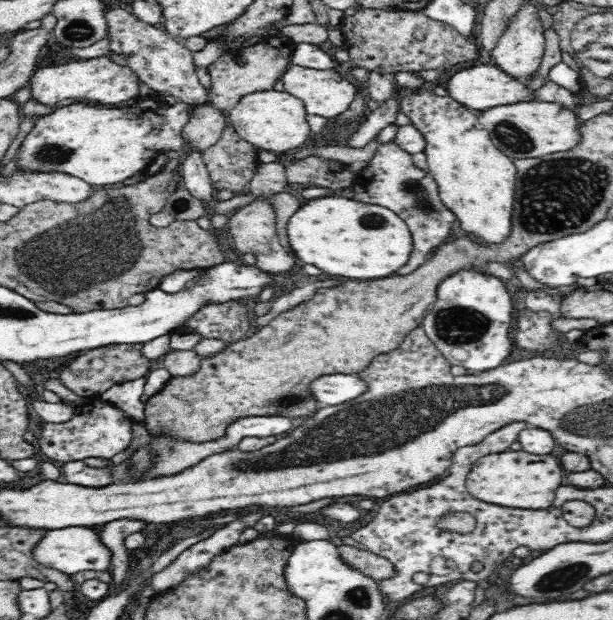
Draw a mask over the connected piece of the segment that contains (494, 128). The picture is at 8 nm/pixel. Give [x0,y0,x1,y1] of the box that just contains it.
[479,100,581,159]

